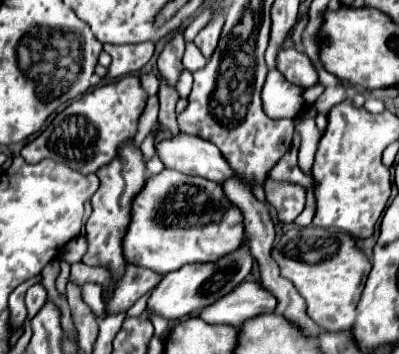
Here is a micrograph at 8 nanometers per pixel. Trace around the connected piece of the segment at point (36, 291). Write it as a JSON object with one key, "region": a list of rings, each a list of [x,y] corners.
{"region":[[[40,283],[32,285],[32,287],[28,289],[28,293],[26,293],[26,309],[28,309],[28,317],[32,319],[32,317],[44,307],[44,303],[46,303],[46,289],[44,289]]]}

